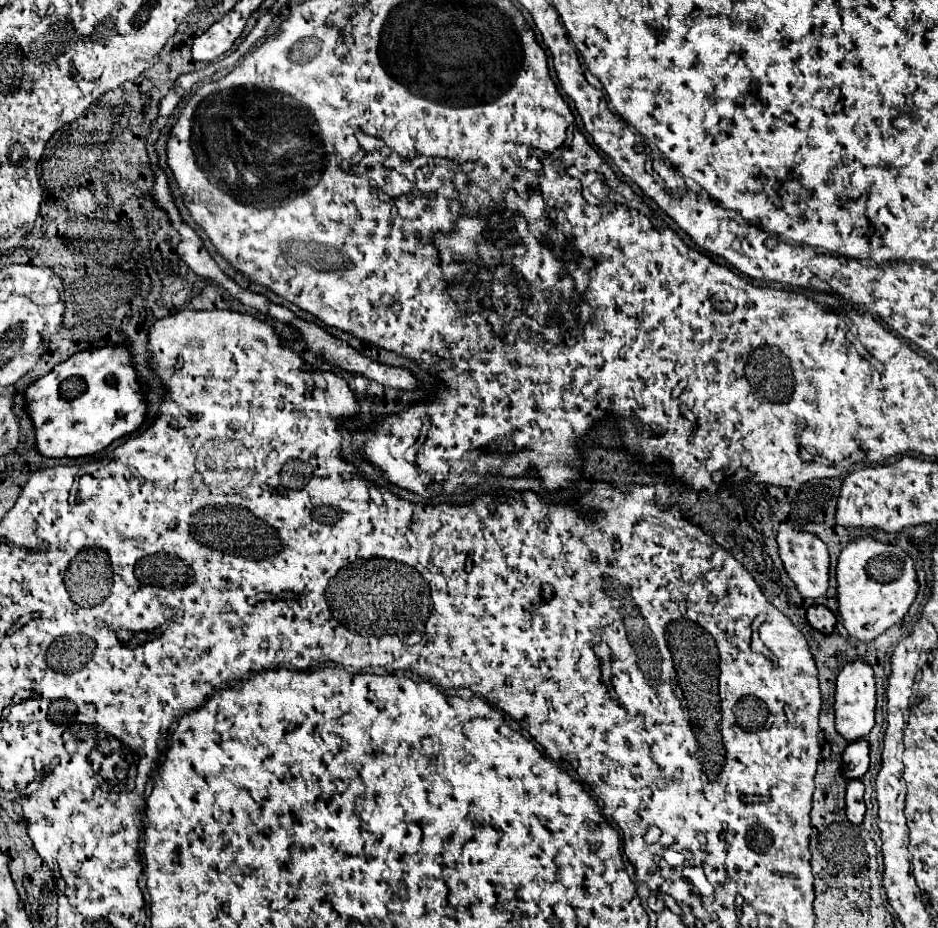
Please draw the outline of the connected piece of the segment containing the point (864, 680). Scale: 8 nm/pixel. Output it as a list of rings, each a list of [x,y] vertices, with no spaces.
[[[856,659],[840,671],[836,681],[836,703],[834,703],[836,731],[846,741],[856,741],[858,737],[866,737],[874,727],[874,707],[876,707],[876,681],[872,665],[868,661]]]

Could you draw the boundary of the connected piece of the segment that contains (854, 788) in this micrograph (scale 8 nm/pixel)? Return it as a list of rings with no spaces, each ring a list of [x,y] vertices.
[[[852,779],[848,781],[848,789],[846,789],[846,817],[858,825],[864,819],[864,783],[860,779]]]

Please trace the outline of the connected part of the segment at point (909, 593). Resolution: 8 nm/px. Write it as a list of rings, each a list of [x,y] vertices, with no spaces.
[[[870,535],[852,539],[836,565],[838,611],[848,633],[860,641],[872,641],[888,627],[904,619],[918,593],[914,561],[902,547],[876,541]]]

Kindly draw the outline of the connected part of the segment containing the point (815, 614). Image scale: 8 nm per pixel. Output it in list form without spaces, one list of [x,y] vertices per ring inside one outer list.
[[[810,605],[808,613],[806,613],[810,625],[814,625],[814,629],[822,631],[822,633],[832,633],[834,625],[836,625],[836,615],[824,607],[824,605]]]

